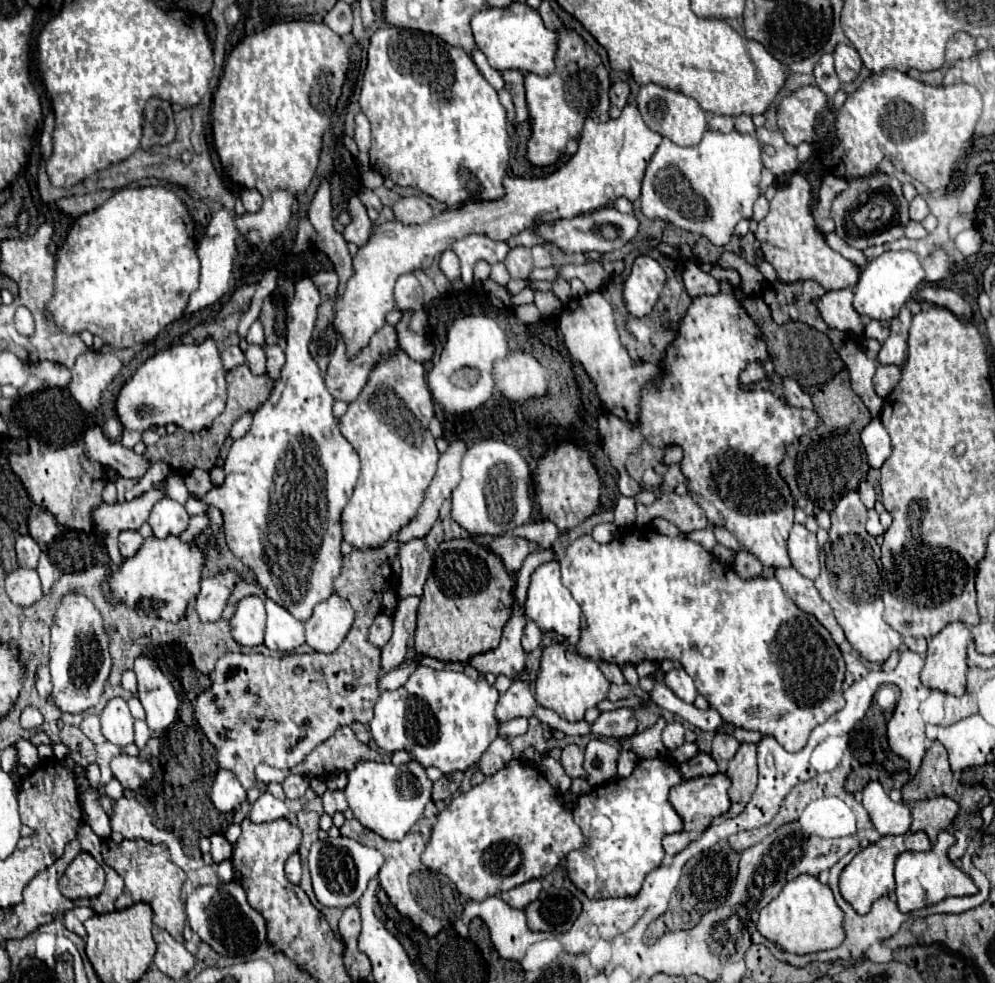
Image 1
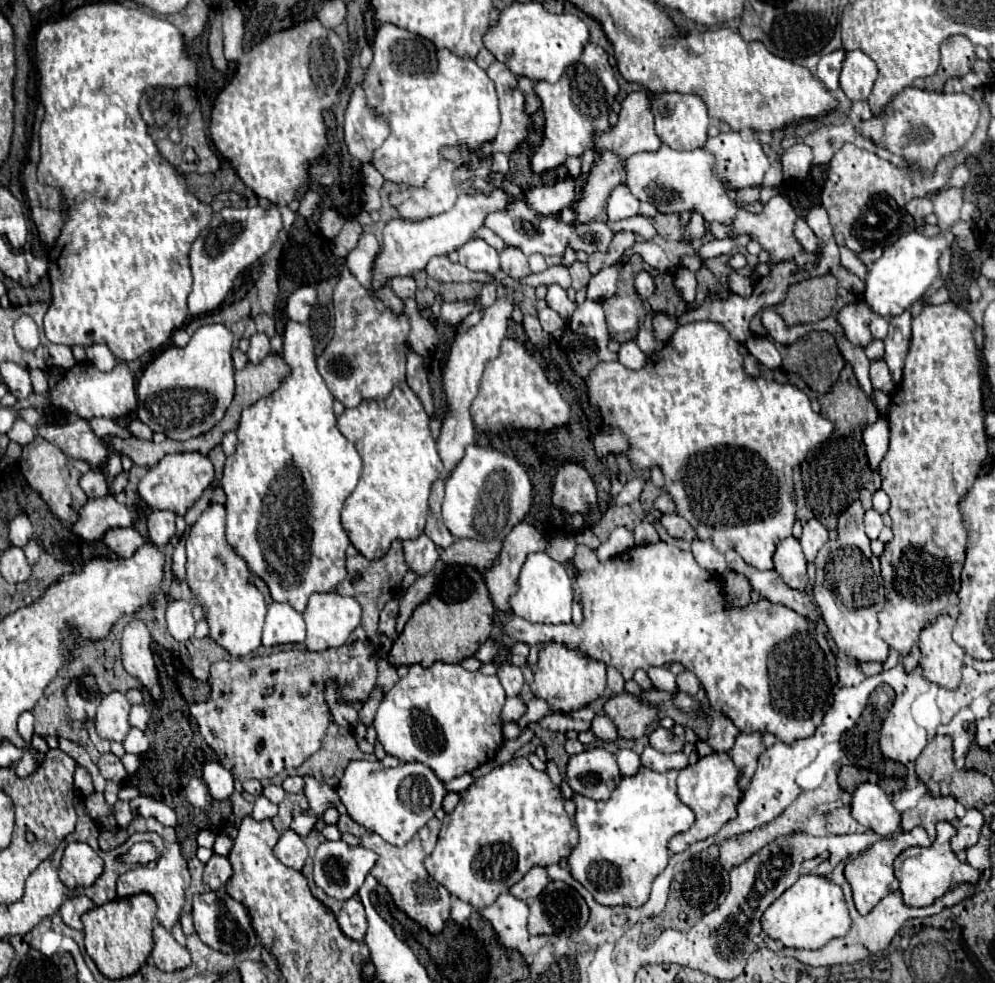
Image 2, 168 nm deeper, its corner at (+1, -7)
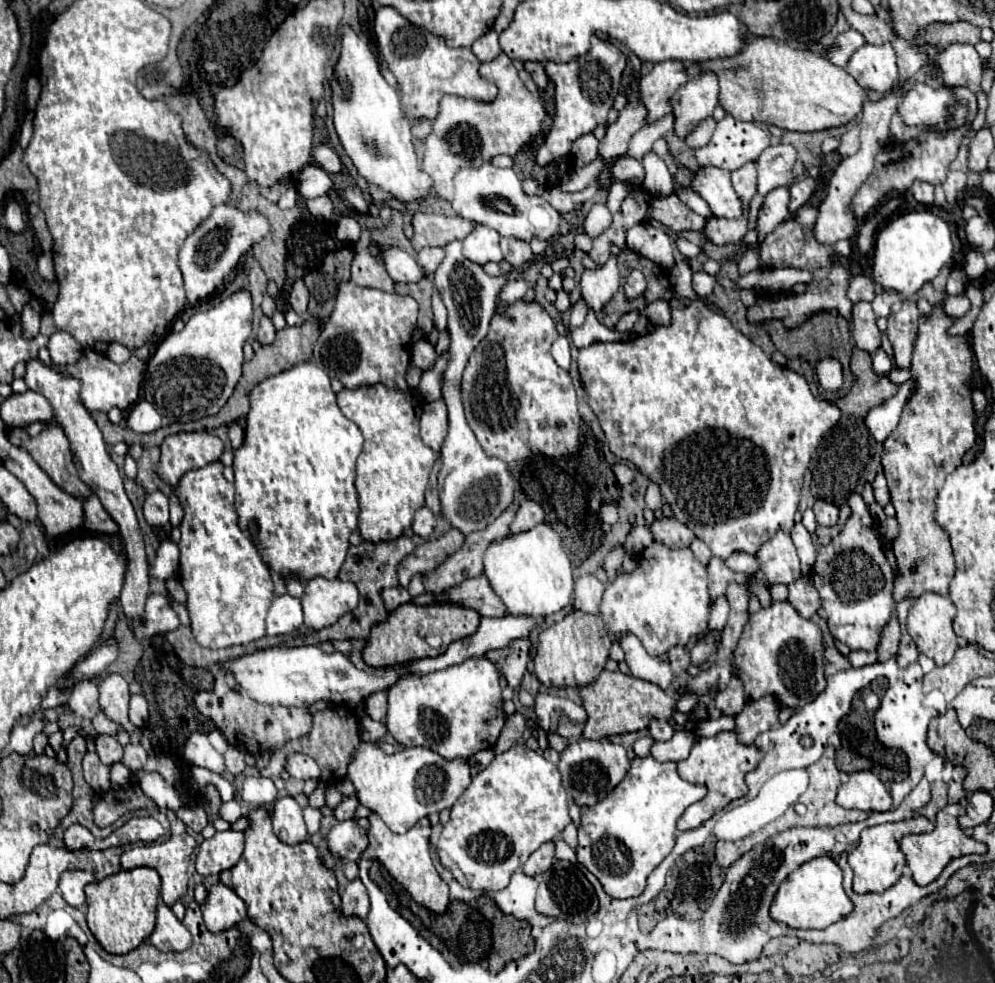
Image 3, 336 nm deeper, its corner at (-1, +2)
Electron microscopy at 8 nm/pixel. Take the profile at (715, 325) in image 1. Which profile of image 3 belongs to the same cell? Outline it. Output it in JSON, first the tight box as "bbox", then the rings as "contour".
{"bbox":[577,304,841,560],"contour":[[[689,304],[683,310],[673,310],[671,312],[671,324],[669,326],[655,326],[647,336],[639,336],[633,342],[611,342],[611,344],[591,344],[587,348],[579,350],[577,356],[579,364],[579,374],[583,388],[589,398],[589,406],[599,418],[599,424],[607,436],[609,448],[615,456],[633,462],[645,476],[649,476],[653,482],[659,484],[663,500],[671,506],[675,518],[691,526],[695,536],[703,540],[713,556],[725,560],[733,552],[747,552],[747,554],[757,554],[757,550],[777,532],[777,530],[791,530],[793,528],[793,516],[797,512],[799,504],[799,494],[801,494],[801,484],[803,484],[803,472],[811,460],[811,454],[815,452],[819,440],[827,430],[831,430],[839,418],[841,412],[837,406],[817,400],[803,374],[797,374],[785,366],[773,364],[759,346],[749,342],[743,334],[739,334],[733,324],[707,308],[707,304]]]}

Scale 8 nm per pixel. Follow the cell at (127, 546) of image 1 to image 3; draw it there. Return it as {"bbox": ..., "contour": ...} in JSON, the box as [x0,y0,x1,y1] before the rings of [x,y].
{"bbox":[85,494,119,534],"contour":[[[95,494],[85,500],[85,514],[87,514],[85,518],[87,528],[95,532],[105,532],[105,534],[119,534],[117,522],[107,514],[107,510],[103,508],[103,504]]]}

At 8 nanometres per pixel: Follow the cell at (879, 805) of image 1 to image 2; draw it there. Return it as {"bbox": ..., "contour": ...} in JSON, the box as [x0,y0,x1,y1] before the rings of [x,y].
{"bbox":[851,783,901,837],"contour":[[[861,783],[851,797],[851,815],[867,829],[887,837],[901,823],[901,815],[893,807],[889,795],[873,783]]]}

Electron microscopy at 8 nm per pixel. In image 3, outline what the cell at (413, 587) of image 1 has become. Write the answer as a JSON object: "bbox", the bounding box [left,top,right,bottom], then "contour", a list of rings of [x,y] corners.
{"bbox":[413,506,437,538],"contour":[[[423,506],[423,508],[419,508],[417,514],[415,514],[413,532],[415,532],[417,536],[421,536],[421,538],[429,538],[429,536],[433,534],[435,522],[437,522],[437,518],[433,516],[433,512],[431,512],[427,506]]]}

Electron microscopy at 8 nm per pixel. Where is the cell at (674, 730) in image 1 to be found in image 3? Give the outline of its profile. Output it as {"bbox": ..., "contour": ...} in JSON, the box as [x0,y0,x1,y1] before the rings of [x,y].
{"bbox":[649,720,675,740],"contour":[[[651,720],[649,732],[653,740],[669,740],[675,734],[675,728],[669,720]]]}

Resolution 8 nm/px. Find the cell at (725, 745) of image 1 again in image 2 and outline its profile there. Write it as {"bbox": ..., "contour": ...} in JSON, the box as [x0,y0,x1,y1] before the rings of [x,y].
{"bbox":[707,715,739,753],"contour":[[[713,715],[707,741],[713,747],[713,751],[727,753],[727,751],[731,751],[737,733],[739,733],[737,727],[733,725],[733,721],[727,715]]]}

